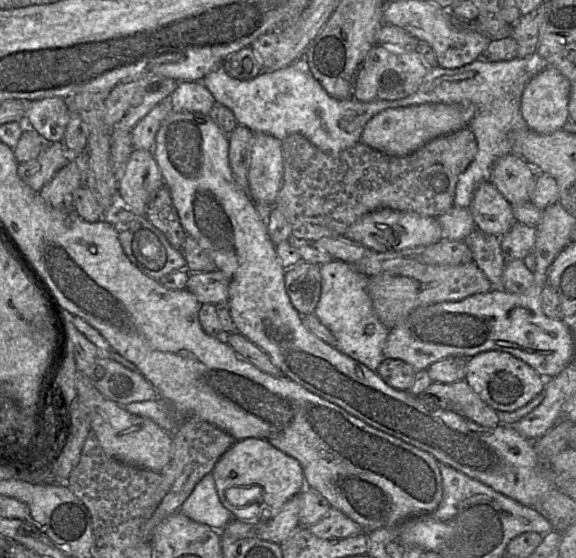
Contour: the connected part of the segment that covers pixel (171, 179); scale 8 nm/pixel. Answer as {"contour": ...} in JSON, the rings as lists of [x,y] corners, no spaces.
{"contour":[[[171,111],[157,132],[152,152],[164,184],[170,190],[182,227],[188,236],[193,237],[208,252],[217,271],[229,277],[225,306],[236,331],[264,351],[284,376],[373,428],[430,453],[439,463],[449,465],[523,505],[532,507],[541,495],[556,488],[552,480],[537,473],[538,456],[532,441],[520,435],[512,426],[499,424],[494,428],[483,427],[455,412],[430,409],[419,396],[388,386],[376,372],[326,344],[305,327],[302,316],[292,306],[286,293],[286,269],[282,267],[275,245],[269,237],[267,221],[233,177],[229,164],[229,137],[209,115]]]}

